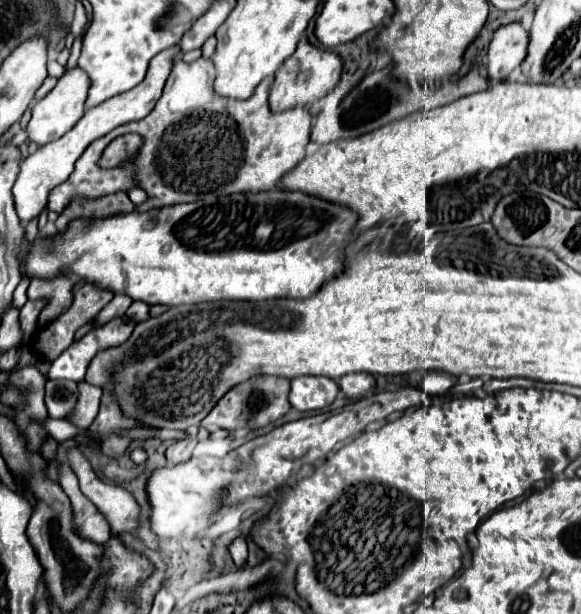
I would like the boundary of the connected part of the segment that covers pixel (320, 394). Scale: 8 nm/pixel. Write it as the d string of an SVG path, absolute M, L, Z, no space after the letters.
M315 375L295 377L291 381L289 403L297 411L319 411L329 407L335 401L337 393L339 385L329 377L315 377Z

